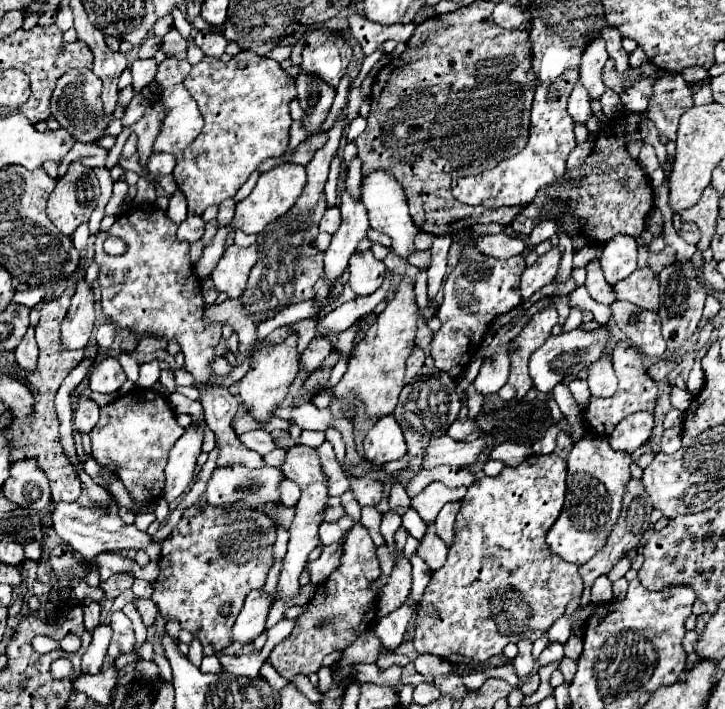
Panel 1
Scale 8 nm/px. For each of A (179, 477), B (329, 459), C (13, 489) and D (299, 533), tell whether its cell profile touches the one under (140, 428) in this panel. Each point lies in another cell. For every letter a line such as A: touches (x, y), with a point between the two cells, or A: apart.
A: touches (167, 461)
B: apart
C: apart
D: apart

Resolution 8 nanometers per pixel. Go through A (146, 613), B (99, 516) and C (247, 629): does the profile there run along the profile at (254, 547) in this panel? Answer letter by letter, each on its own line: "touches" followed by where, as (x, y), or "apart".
A: touches (155, 603)
B: touches (160, 551)
C: touches (240, 610)

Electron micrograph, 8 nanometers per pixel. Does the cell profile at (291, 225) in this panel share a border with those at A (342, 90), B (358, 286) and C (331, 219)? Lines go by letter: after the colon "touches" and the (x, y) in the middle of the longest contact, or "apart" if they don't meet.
A: touches (335, 121)
B: apart
C: touches (321, 219)

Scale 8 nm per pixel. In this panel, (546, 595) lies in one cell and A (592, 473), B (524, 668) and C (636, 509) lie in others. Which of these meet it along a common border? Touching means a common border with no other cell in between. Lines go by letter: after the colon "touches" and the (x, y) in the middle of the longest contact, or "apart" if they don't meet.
A: touches (556, 520)
B: touches (525, 639)
C: touches (581, 576)

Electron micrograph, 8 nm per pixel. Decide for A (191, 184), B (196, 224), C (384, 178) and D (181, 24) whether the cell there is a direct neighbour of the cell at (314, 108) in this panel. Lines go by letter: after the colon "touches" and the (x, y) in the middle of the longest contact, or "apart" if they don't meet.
A: touches (296, 88)
B: apart
C: apart
D: apart

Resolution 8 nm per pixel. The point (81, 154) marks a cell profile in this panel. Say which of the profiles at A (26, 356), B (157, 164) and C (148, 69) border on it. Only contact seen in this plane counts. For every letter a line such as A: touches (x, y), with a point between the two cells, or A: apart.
A: apart
B: apart
C: apart

